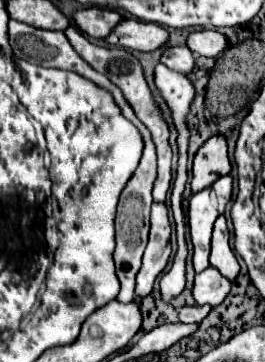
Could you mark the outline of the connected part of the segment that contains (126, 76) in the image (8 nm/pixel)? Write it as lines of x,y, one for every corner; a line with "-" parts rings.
72,24
64,30
64,34
66,34
68,42
72,42
72,48
80,54
80,58
84,58
96,72
108,76
108,80
122,90
122,94
124,94
126,102
132,106
134,114
136,114
136,116
140,118
140,122
144,122
144,126
150,130
152,142
156,144
156,154
158,154
158,178
156,178
156,182
154,182
152,198
154,198
154,202
164,202
164,200
166,200
166,194
168,194
168,190
170,190
170,178
172,178
172,174
170,174
172,150
170,150
170,144
168,144
168,124
162,120
162,116
160,116
160,112
158,112
158,108
156,108
156,104
154,104
152,92
150,92
150,88
148,88
146,80
144,80
140,62
138,62
130,52
126,52
124,48
96,46
96,44
92,44
92,42
90,42
80,30
76,30
76,26
72,26

